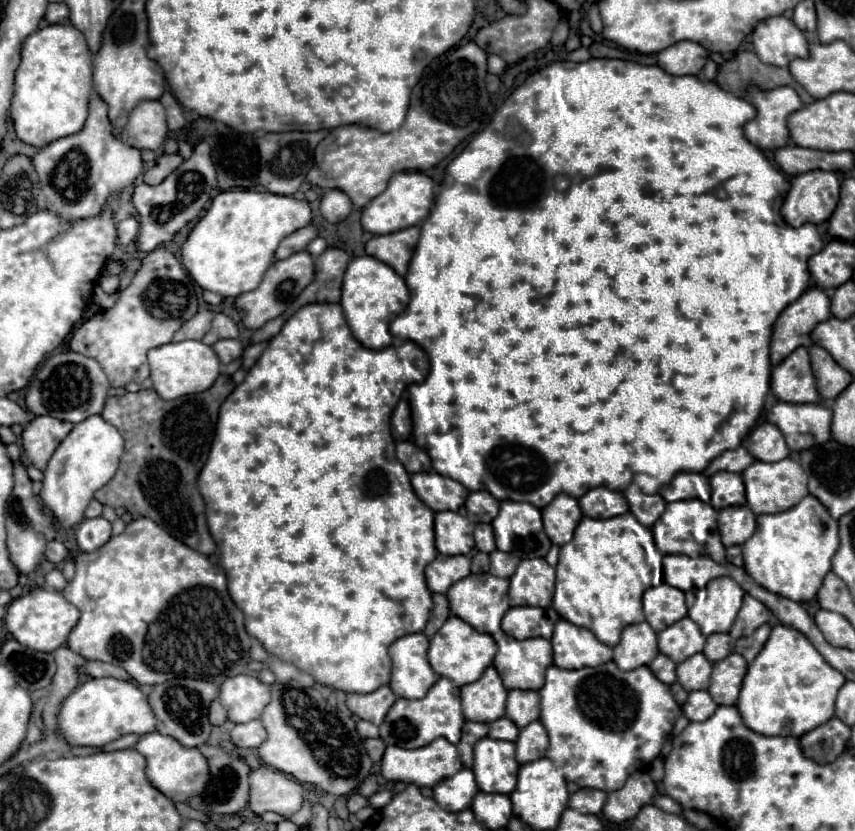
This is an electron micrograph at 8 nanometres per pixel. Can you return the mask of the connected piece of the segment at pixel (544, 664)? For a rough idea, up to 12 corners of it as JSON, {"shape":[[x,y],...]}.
{"shape":[[544,637],[498,639],[494,667],[506,689],[544,685]]}

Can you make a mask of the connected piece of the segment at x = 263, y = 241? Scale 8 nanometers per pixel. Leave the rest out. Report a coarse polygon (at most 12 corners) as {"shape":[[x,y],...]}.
{"shape":[[222,191],[186,237],[202,289],[260,285],[308,201]]}

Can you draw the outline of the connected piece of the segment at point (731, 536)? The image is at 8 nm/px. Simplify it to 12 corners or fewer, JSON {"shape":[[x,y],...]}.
{"shape":[[746,505],[718,512],[724,547],[742,545],[756,529]]}

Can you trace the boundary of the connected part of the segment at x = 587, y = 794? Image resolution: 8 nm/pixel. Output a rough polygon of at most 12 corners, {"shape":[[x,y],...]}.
{"shape":[[578,789],[570,795],[570,807],[580,813],[600,813],[606,793]]}

